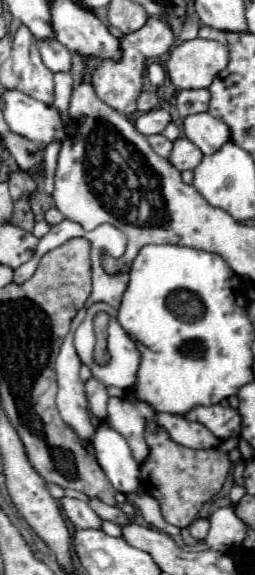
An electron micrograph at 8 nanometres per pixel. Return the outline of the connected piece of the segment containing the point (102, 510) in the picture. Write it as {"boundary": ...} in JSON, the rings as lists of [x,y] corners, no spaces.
{"boundary":[[[90,499],[88,505],[90,505],[102,519],[106,519],[106,521],[112,521],[112,523],[118,523],[118,525],[128,525],[128,523],[130,523],[130,519],[128,519],[118,507],[106,505],[106,503],[102,503],[100,499]]]}

